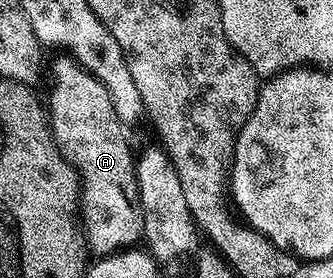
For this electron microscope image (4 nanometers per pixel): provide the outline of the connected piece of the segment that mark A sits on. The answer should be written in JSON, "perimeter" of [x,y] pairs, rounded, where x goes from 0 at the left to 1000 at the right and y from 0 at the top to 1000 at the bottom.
{"perimeter":[[[201,194],[171,198],[171,216],[156,230],[156,320],[144,331],[144,360],[138,345],[138,414],[150,435],[150,471],[156,478],[156,500],[171,532],[177,532],[183,554],[192,558],[192,572],[216,586],[216,601],[225,604],[231,626],[240,633],[240,712],[234,723],[234,791],[246,809],[246,845],[252,853],[252,874],[273,917],[288,928],[309,921],[333,921],[342,906],[366,906],[399,888],[396,878],[408,860],[423,860],[426,849],[426,766],[420,759],[420,694],[408,687],[408,594],[402,586],[402,543],[384,522],[384,504],[372,493],[378,475],[375,450],[363,446],[348,428],[342,410],[342,388],[330,367],[330,345],[318,338],[318,317],[306,309],[300,295],[276,266],[270,266],[231,216],[216,212]]]}

